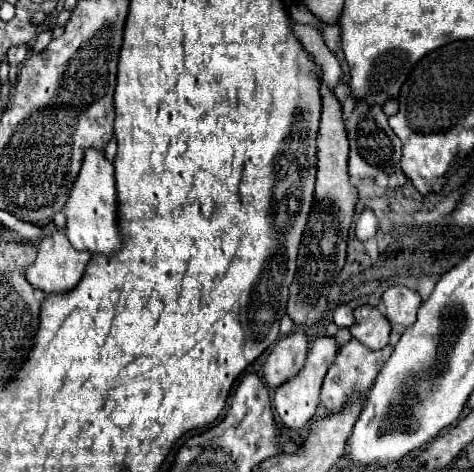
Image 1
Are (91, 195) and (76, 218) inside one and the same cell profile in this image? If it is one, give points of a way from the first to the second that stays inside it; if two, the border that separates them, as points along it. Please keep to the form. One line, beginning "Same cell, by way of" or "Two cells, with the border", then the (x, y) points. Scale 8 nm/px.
Same cell, by way of (83, 207)

